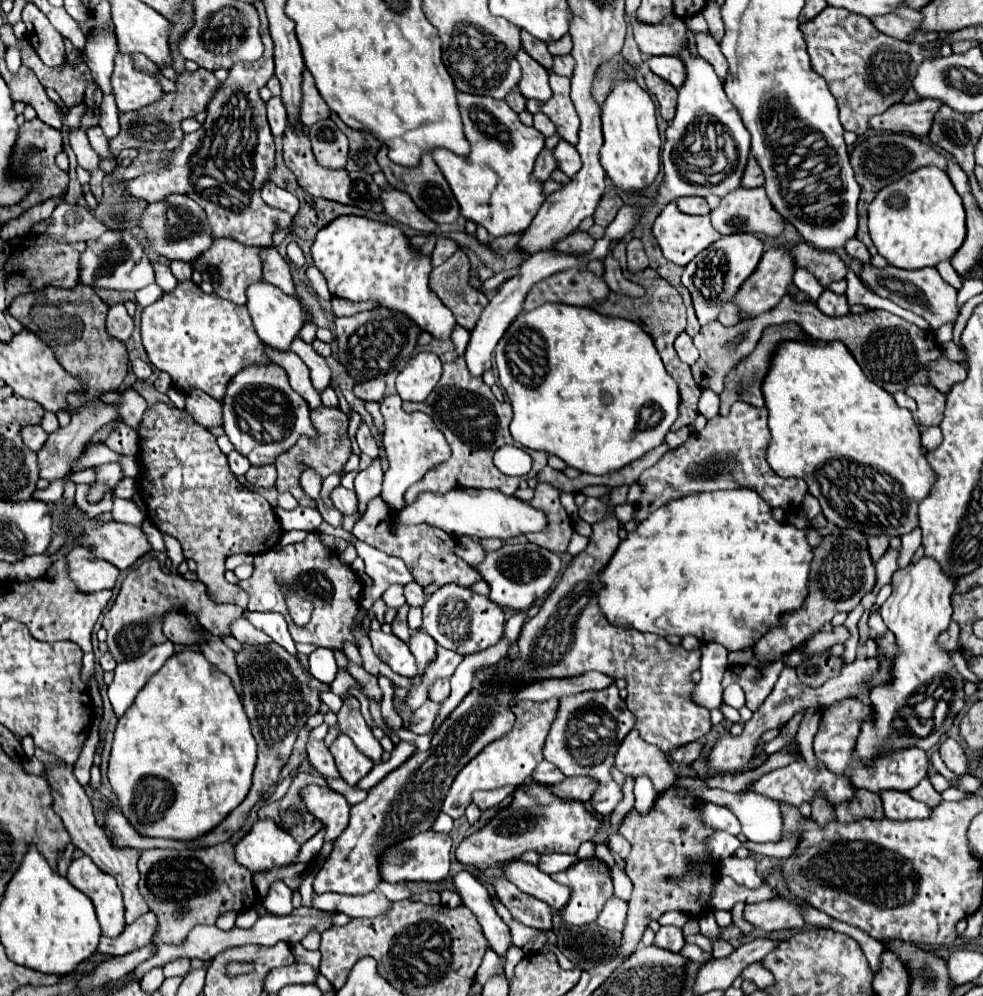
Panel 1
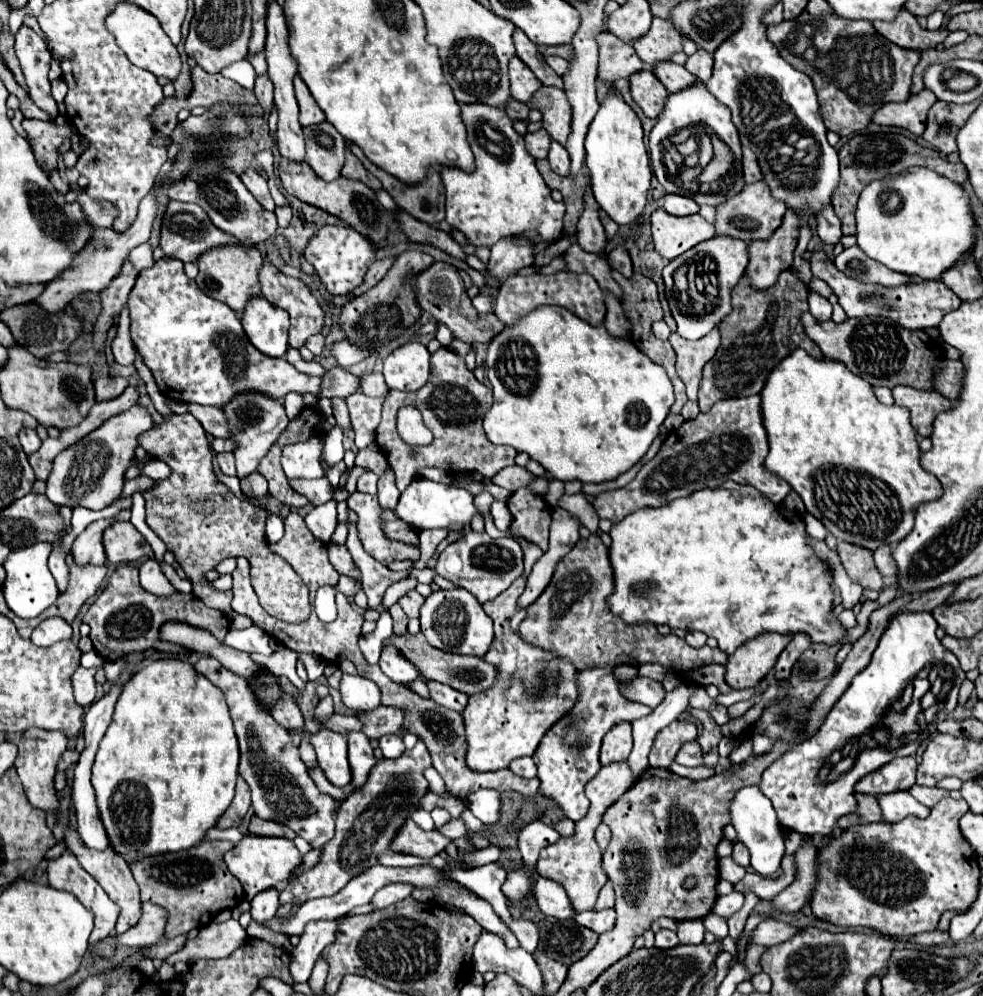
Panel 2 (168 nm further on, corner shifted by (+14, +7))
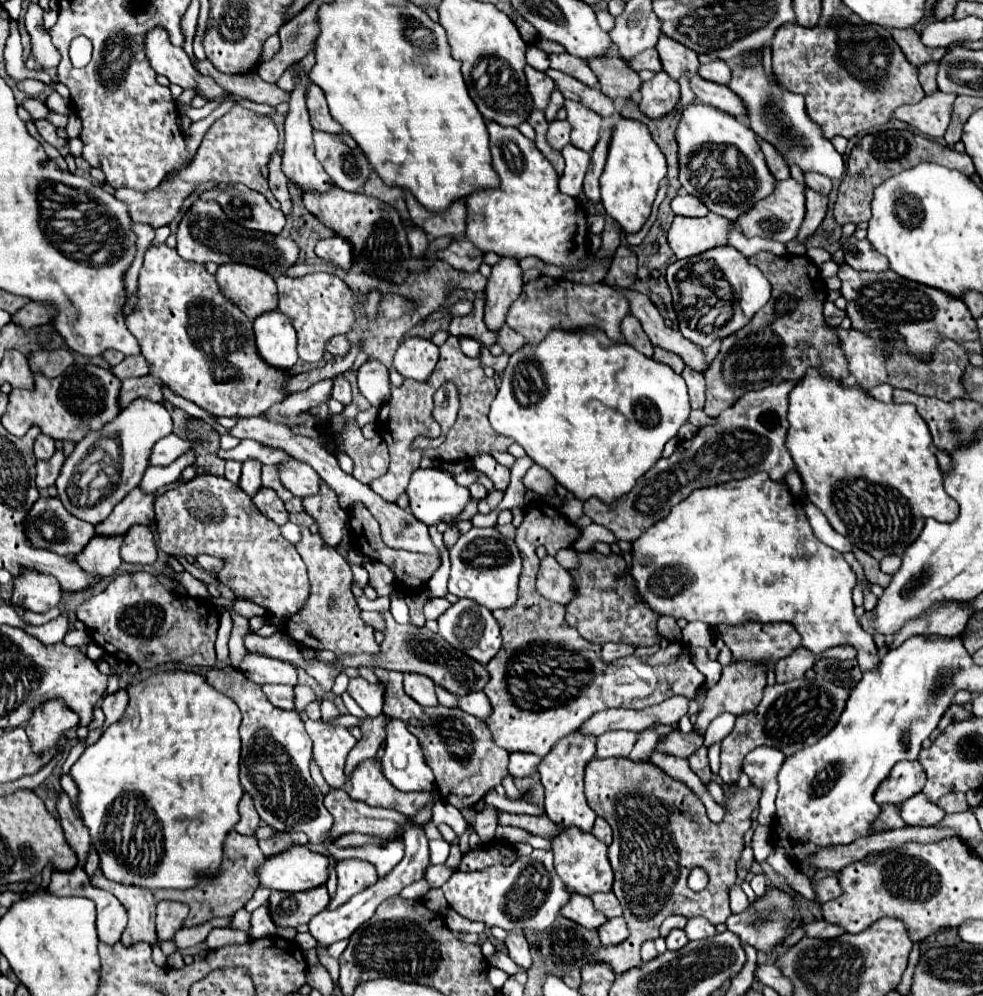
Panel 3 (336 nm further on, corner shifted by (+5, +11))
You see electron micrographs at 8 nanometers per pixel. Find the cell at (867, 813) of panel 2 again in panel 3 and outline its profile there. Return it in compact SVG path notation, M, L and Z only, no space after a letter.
M886 805L882 807L882 815L878 817L878 823L874 823L874 827L878 831L886 831L886 829L900 829L904 827L904 819L900 817L900 809L894 805Z

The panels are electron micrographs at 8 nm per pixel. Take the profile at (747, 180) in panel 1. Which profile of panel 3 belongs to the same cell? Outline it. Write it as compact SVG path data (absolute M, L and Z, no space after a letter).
M762 141L760 147L762 147L762 151L764 151L764 157L766 157L766 163L768 163L772 175L774 175L778 181L788 179L788 177L790 177L790 169L788 169L788 163L784 161L784 157L782 157L770 143L766 143L766 141Z

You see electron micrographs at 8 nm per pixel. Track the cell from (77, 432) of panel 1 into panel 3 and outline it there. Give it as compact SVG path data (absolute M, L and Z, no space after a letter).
M130 355L130 357L126 357L120 365L116 365L116 367L112 369L112 373L114 373L120 381L124 381L124 379L128 379L128 377L144 377L144 375L150 373L150 365L148 365L148 361L146 361L142 355Z

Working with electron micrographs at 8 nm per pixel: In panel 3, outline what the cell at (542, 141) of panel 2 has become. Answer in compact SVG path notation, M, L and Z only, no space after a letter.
M554 121L550 123L550 129L548 129L548 143L554 147L554 149L562 149L564 145L570 143L570 131L572 131L572 125L568 121Z

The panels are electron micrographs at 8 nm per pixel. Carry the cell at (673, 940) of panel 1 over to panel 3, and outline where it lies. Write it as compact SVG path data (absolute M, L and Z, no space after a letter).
M674 929L674 931L666 937L666 945L668 945L670 951L682 949L686 943L688 943L688 937L686 937L686 933L684 933L682 929Z

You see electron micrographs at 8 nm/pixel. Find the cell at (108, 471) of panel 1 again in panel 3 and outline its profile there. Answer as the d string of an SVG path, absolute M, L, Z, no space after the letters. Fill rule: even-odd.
M134 399L126 409L122 409L122 413L118 415L118 419L114 419L114 423L108 423L100 433L90 433L90 437L82 439L82 443L76 445L74 453L66 459L62 473L56 481L58 487L58 497L62 501L62 505L68 509L70 515L98 525L102 523L110 511L114 509L116 503L120 503L134 487L138 487L144 471L148 469L148 459L152 455L152 447L156 445L156 441L160 441L162 437L172 433L172 417L166 411L164 405L148 401L148 399ZM98 439L116 439L120 445L120 469L116 475L108 475L108 471L100 471L90 483L80 483L80 465L84 463L84 459L98 447Z

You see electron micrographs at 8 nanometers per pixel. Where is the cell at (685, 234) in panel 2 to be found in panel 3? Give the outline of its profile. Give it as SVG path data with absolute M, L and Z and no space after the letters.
M708 213L706 217L674 217L668 231L668 245L676 259L688 259L702 251L728 243L730 221Z

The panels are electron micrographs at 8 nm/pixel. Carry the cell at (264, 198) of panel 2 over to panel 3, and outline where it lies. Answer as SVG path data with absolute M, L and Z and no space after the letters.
M234 105L224 117L216 119L212 127L206 131L200 147L196 149L194 161L168 177L164 185L158 185L152 191L136 191L136 189L118 189L116 197L122 199L130 207L130 217L134 223L148 223L154 229L168 225L176 213L180 211L184 199L196 191L200 183L216 181L216 183L242 183L258 193L262 193L274 209L280 209L280 203L268 189L268 161L272 151L278 145L278 131L270 117L262 117L256 111L250 111L242 105Z

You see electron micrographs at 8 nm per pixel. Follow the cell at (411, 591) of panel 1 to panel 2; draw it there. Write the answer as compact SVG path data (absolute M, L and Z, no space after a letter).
M409 591L399 599L399 605L403 607L403 611L407 613L407 617L417 617L417 611L421 607L423 597L417 591Z

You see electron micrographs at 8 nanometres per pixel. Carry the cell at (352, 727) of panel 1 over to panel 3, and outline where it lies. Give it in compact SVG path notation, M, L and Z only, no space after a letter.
M370 759L370 763L362 763L362 767L358 767L358 771L350 777L348 795L356 801L364 801L366 805L394 809L408 817L412 817L418 809L432 801L430 793L406 795L394 789L390 783L386 783L386 777L382 775L376 759Z

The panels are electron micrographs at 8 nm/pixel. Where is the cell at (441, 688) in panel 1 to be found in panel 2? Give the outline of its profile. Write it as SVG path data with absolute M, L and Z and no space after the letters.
M427 681L427 687L429 687L429 695L435 703L447 707L447 709L453 709L453 711L463 711L465 709L465 703L467 703L467 695L461 693L461 691L455 691L453 687L449 685L443 685L443 683L437 683L437 681Z

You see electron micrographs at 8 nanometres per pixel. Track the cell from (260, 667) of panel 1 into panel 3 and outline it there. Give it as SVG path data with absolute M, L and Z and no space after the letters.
M244 795L240 801L240 823L236 825L236 831L248 837L254 837L254 831L260 825L260 817L254 809L254 803L250 799L250 795Z

